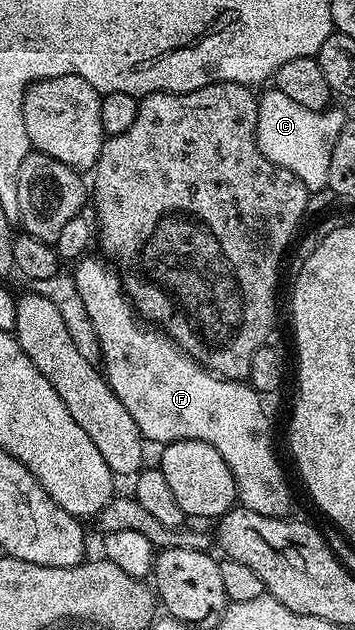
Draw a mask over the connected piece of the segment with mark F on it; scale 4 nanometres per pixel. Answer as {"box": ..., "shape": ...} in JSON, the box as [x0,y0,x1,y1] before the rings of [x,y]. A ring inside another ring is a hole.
{"box":[73,257,292,517],"shape":[[[84,257],[76,265],[80,266],[73,270],[77,291],[80,292],[81,301],[85,304],[99,341],[103,376],[113,388],[117,400],[125,404],[129,416],[133,416],[133,424],[137,424],[140,434],[148,443],[166,444],[184,438],[205,440],[205,444],[213,444],[213,448],[221,452],[225,464],[229,464],[233,472],[235,493],[242,505],[261,516],[288,517],[292,513],[291,490],[287,487],[287,478],[279,467],[279,458],[275,455],[274,444],[271,443],[271,422],[267,419],[266,408],[263,407],[264,399],[246,381],[212,374],[181,350],[168,334],[144,322],[135,313],[135,307],[127,297],[118,273],[102,257],[91,257]]]}

